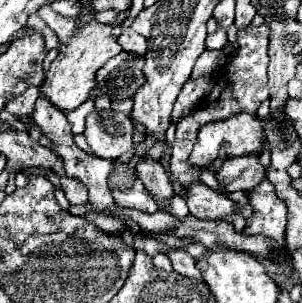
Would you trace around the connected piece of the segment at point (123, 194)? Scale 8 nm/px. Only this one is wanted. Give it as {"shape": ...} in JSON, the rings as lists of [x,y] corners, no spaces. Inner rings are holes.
{"shape":[[[139,179],[135,181],[135,185],[133,185],[131,189],[115,191],[115,193],[113,193],[113,199],[115,199],[115,203],[121,205],[121,207],[135,207],[135,209],[141,209],[141,211],[147,211],[147,213],[159,209],[159,207],[155,205],[155,201],[149,197],[149,193],[145,191],[145,187],[143,187],[143,183],[141,183]]]}

